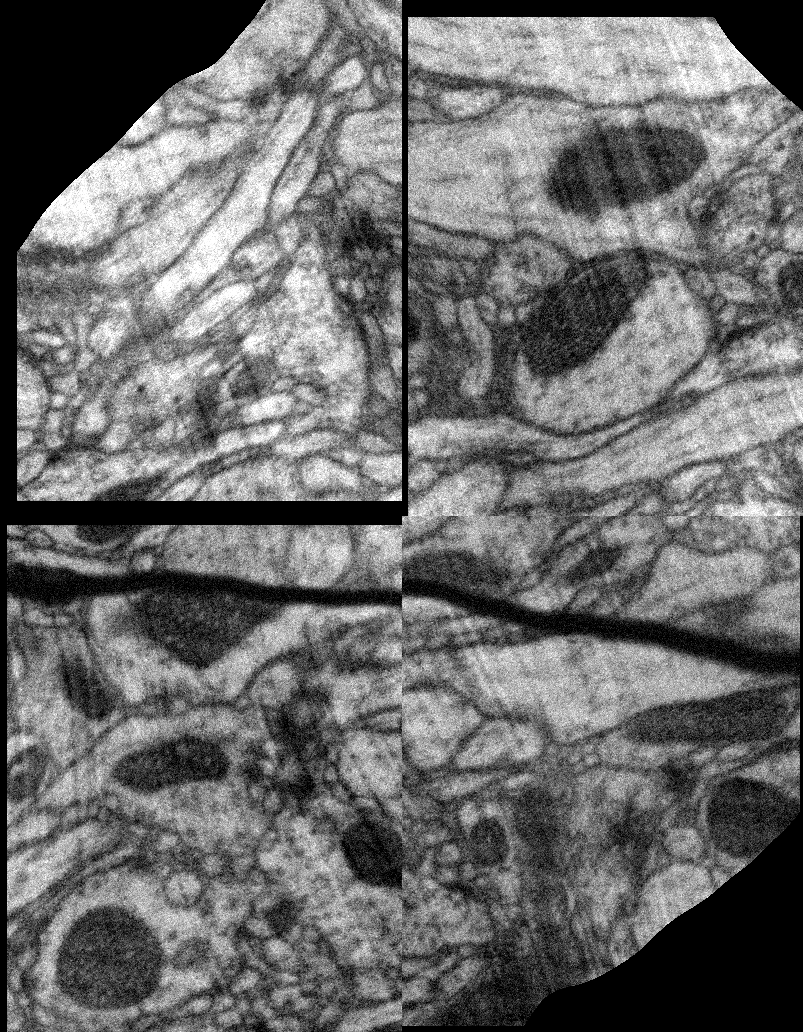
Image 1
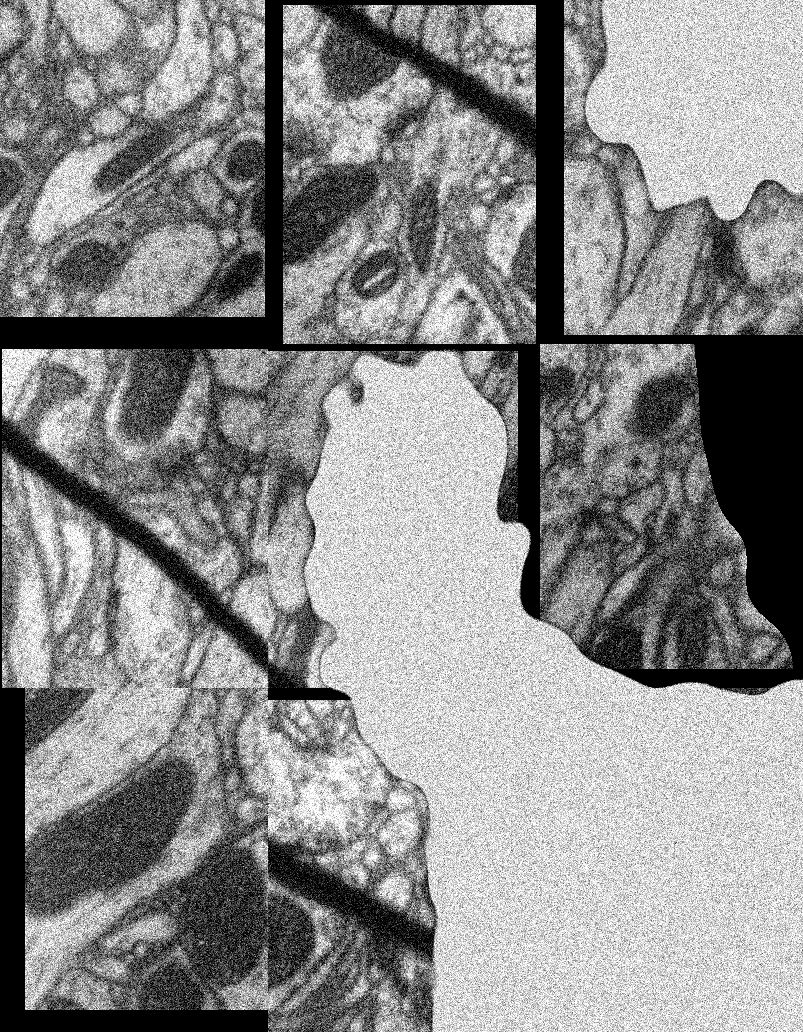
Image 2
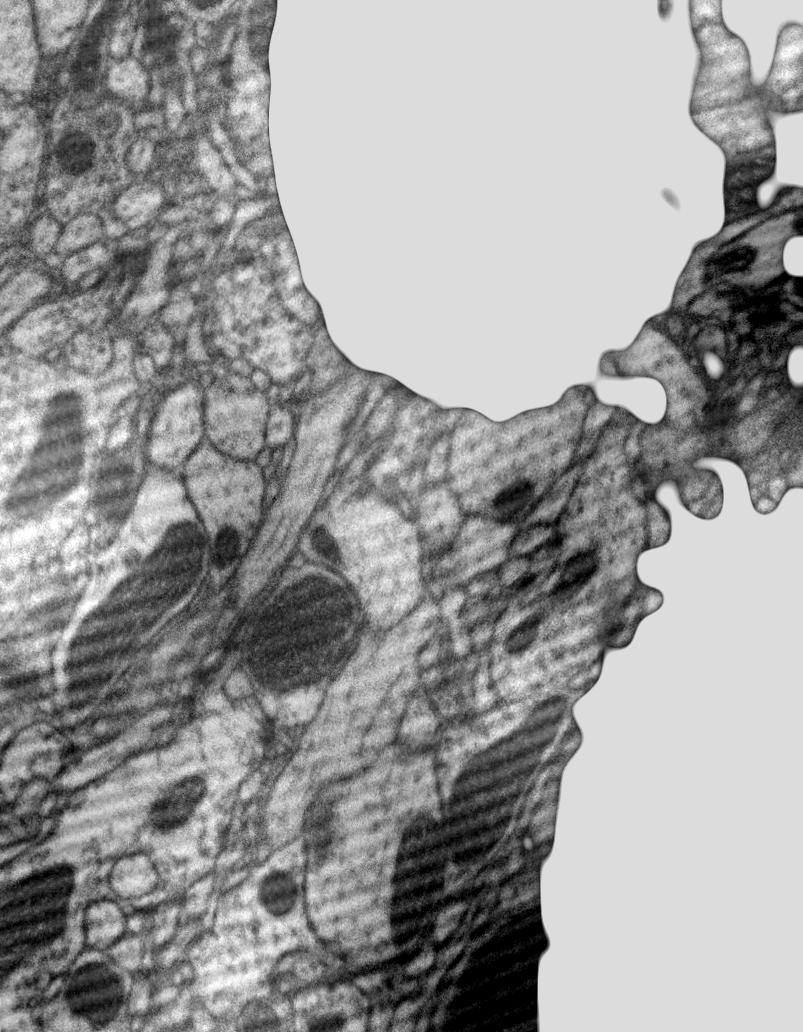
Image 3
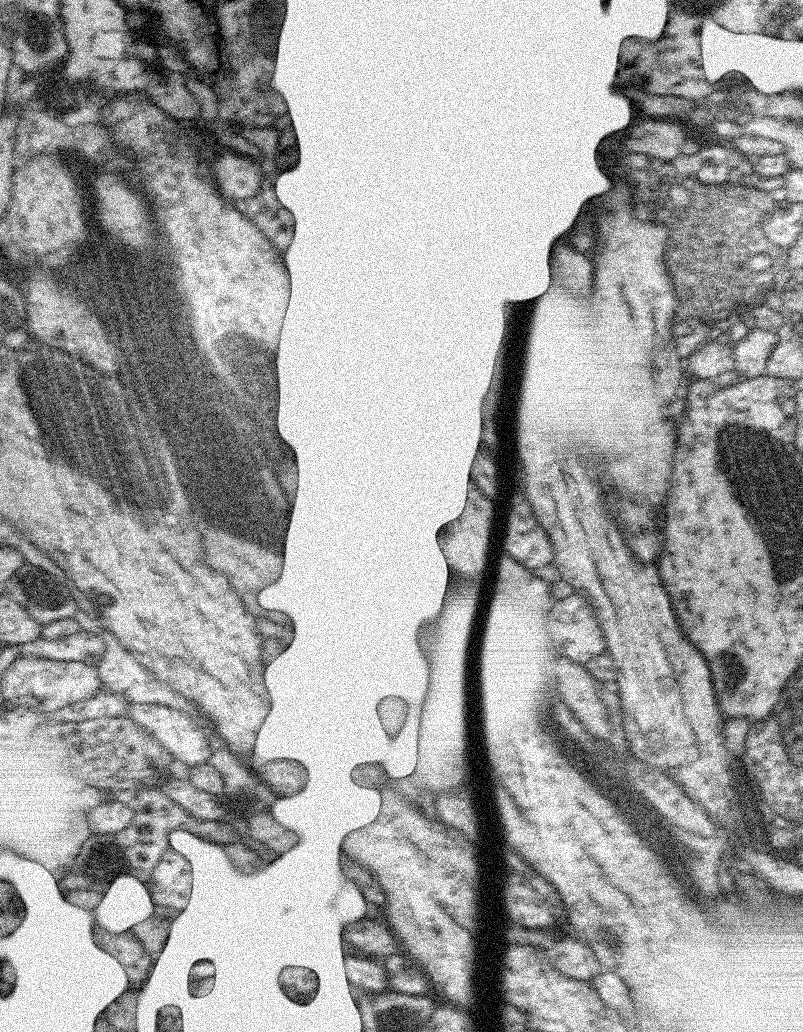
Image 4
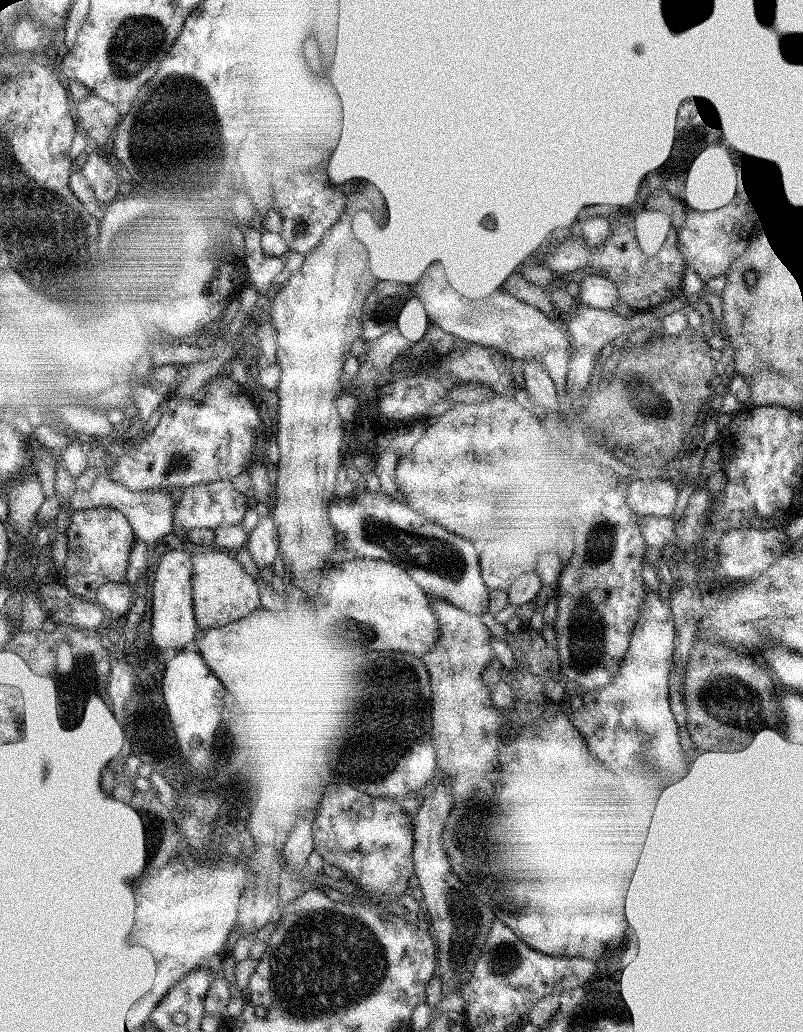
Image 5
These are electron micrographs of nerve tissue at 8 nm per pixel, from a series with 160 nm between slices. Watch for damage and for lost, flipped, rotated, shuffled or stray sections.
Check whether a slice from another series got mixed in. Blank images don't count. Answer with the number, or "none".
4

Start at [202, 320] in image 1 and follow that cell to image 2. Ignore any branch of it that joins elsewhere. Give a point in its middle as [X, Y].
[78, 557]

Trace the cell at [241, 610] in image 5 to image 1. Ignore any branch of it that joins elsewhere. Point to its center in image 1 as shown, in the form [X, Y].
[374, 764]

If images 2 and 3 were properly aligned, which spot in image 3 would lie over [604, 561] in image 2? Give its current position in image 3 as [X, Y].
[57, 805]

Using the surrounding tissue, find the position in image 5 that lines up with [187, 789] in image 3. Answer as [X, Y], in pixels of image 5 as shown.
[353, 922]

